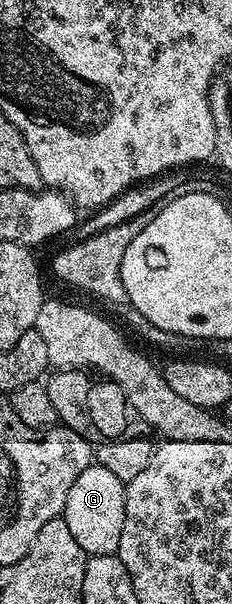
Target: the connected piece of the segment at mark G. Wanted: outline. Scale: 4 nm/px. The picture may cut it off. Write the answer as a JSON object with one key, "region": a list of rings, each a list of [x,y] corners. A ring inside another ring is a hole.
{"region":[[[92,462],[88,468],[81,470],[77,482],[73,482],[73,487],[69,489],[62,518],[73,533],[73,538],[77,538],[77,546],[81,546],[88,557],[116,555],[125,522],[124,480],[105,470],[105,466]]]}

